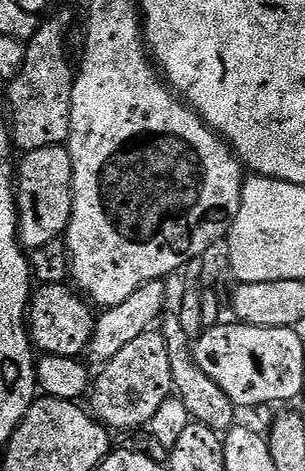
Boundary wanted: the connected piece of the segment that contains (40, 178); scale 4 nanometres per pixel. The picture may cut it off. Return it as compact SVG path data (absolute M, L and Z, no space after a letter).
M50 145L30 150L24 157L17 165L17 236L33 250L56 240L71 221L71 155L63 145Z

